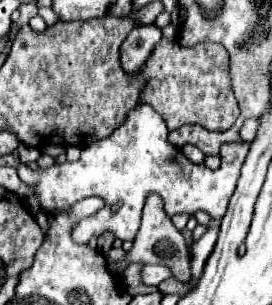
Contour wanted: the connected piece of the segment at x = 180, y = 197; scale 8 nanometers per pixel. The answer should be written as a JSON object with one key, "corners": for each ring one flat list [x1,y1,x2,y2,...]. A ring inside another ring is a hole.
{"corners":[[142,104,130,112,126,122,112,136,94,140,90,146,86,146,76,162,54,164,46,170,32,170,30,166,20,164,18,176,22,182,34,186,34,192,40,198,40,206,44,206,48,214,66,210,70,204,76,204,86,196,104,198,104,208,74,228,74,240,80,244,88,242,92,236,100,236,106,230,114,232,120,240,134,240,140,228,142,206,150,192,162,196,170,216,204,210,214,220,220,220,226,214,226,204,230,202,230,192,234,192,234,184,238,182,238,172,242,168,242,160,246,158,248,146,248,142,224,144,219,155,222,166,218,170,196,166,186,160,182,150,168,144,168,128,162,116,158,116,158,112,154,112,154,108,148,104],[118,200,124,204,116,214,112,214,110,208]]}

